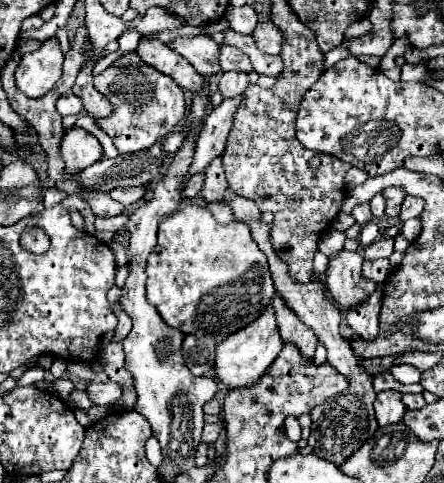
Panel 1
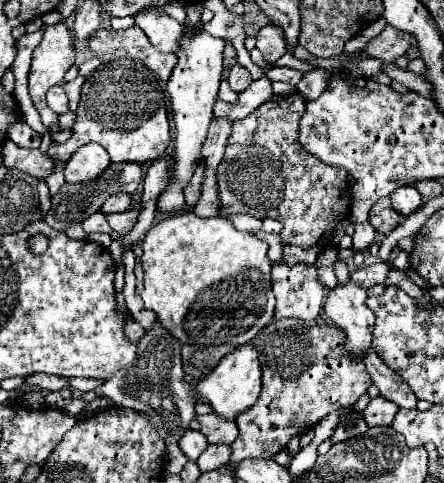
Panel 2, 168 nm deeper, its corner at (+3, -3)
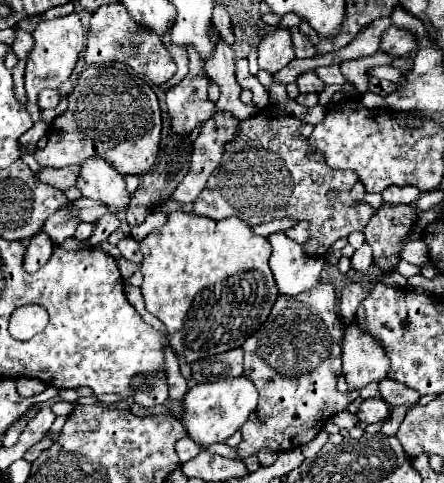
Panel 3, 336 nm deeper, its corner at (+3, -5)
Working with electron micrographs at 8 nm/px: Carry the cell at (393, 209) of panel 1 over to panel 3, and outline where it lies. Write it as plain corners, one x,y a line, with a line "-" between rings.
382,203
364,227
366,243
374,251
374,263
382,271
390,271
400,261
400,241
410,233
416,221
416,211
410,205

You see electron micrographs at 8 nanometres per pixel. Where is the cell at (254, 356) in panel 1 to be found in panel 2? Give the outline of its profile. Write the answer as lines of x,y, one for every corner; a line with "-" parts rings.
242,345
234,353
226,355
218,363
218,367
194,387
194,391
212,407
212,411
218,417
226,421
234,421
240,413
244,413
256,403
260,395
260,385
262,385
260,377
262,377
262,369
258,361
258,351
252,345

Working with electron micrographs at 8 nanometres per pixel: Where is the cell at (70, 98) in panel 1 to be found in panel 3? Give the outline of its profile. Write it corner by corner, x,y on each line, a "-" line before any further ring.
46,89
42,95
38,95
38,107
40,109
54,109
60,103
60,91
58,89

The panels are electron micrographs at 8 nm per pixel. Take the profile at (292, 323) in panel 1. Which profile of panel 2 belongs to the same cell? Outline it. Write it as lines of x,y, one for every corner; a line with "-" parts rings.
272,263
272,291
276,295
276,319
292,317
312,321
324,303
324,285
318,281
316,265

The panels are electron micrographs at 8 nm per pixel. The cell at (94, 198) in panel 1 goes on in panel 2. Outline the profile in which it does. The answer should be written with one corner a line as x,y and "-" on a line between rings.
136,203
130,207
130,211
124,211
124,213
116,213
116,215
106,215
112,231
116,231
118,235
126,235
132,231
132,227
136,225
138,221
138,213
142,211
143,203

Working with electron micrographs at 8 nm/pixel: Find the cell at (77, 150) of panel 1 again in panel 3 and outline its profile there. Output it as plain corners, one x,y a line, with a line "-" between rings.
88,157
82,161
76,187
84,197
106,203
112,213
124,209
130,203
130,195
126,195
124,187
124,177
100,157

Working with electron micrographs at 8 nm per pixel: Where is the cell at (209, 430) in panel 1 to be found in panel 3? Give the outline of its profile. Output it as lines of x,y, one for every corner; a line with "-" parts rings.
182,437
178,443
176,443
176,453
178,453
178,457
180,457
180,463
186,463
186,461
190,461
192,457
196,457
198,453
202,451
202,445
200,443
196,443
192,437

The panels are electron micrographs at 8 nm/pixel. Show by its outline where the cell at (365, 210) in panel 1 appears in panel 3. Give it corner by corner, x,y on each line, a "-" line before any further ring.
362,243
360,249
354,251
352,255
352,267
358,271
368,271
368,267
372,265
372,247
368,243

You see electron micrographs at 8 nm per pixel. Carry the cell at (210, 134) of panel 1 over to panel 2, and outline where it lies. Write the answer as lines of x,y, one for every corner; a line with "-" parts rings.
262,75
241,92
234,103
224,103
216,99
213,114
216,117
228,117
232,121
244,119
262,103
266,103
270,97
272,97
272,81
266,75

